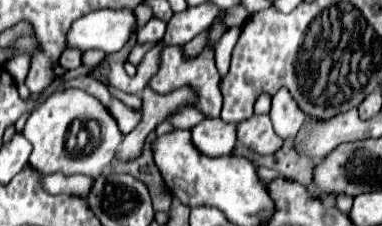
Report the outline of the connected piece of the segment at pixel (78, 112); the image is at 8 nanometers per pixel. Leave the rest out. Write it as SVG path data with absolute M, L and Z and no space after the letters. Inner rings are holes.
M65 88L65 90L57 90L53 92L47 102L43 106L39 106L27 120L25 128L23 128L23 136L31 142L33 152L29 156L29 162L43 174L85 174L89 178L97 178L101 174L101 170L105 166L111 164L111 160L115 158L115 152L123 140L123 134L117 126L117 120L111 118L111 114L105 110L105 106L101 106L101 102L97 102L97 98L93 98L91 94L85 94L79 88ZM75 118L93 118L99 122L101 126L101 144L87 156L73 156L67 148L65 148L65 136L67 130L71 126L71 122Z

